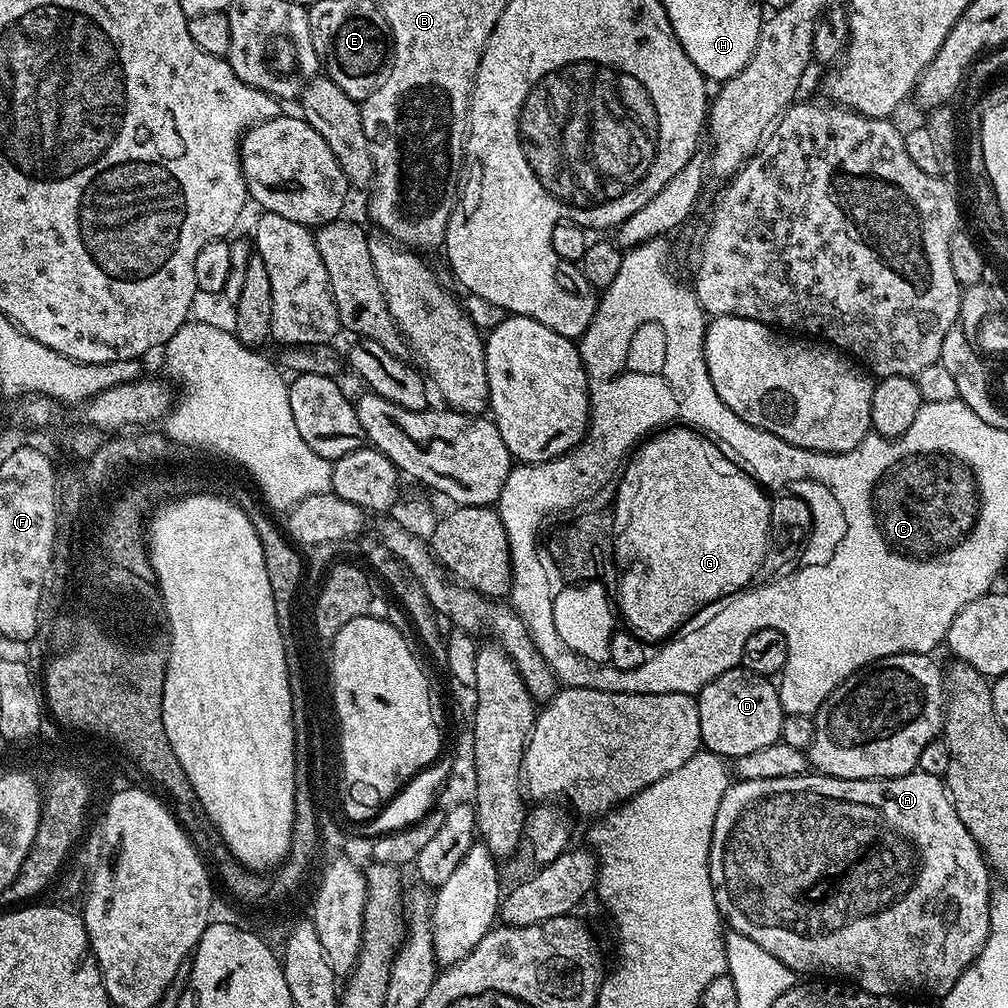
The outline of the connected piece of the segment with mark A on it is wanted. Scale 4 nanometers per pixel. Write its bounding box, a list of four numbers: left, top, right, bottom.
[708,770,989,998]

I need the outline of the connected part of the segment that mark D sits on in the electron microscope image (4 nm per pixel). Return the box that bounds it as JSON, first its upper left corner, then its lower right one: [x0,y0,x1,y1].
[698,666,786,758]

